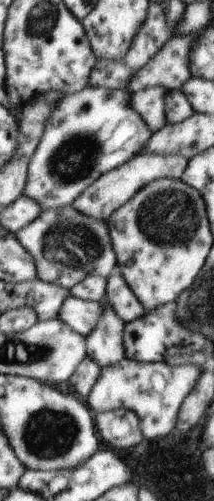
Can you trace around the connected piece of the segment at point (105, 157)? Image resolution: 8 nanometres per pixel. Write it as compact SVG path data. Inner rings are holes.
M86 86L78 92L59 99L48 119L44 136L30 159L23 194L35 200L41 209L58 210L68 207L99 176L113 168L122 166L127 160L139 154L151 137L150 129L130 106L131 95L124 89L110 90L102 87Z

